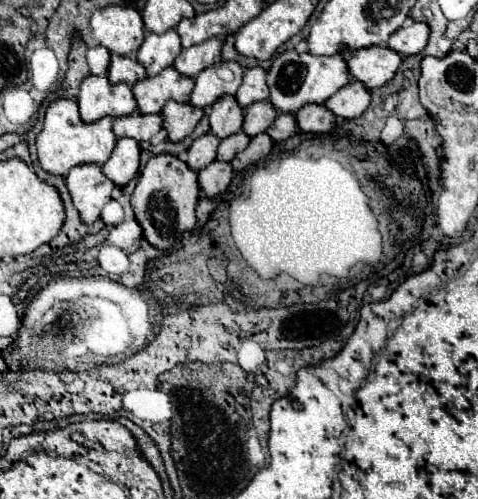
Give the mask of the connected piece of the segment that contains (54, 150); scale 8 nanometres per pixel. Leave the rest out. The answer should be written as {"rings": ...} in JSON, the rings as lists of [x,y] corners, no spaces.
{"rings":[[[57,98],[51,102],[45,114],[45,126],[37,136],[37,156],[43,170],[67,176],[67,172],[77,164],[105,164],[117,144],[113,132],[113,118],[105,116],[97,122],[83,122],[75,98]]]}

